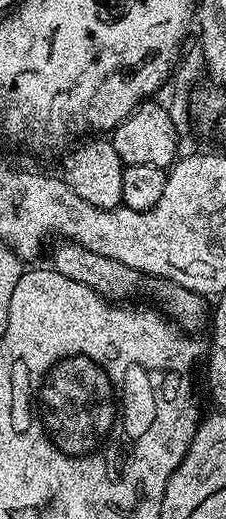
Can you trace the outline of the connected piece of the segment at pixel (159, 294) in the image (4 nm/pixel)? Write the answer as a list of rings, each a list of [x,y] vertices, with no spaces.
[[[59,242],[49,260],[50,267],[65,278],[73,278],[73,282],[81,282],[81,286],[89,286],[98,296],[112,302],[127,302],[130,296],[144,292],[150,303],[158,311],[166,314],[178,327],[188,334],[195,334],[198,328],[206,329],[209,324],[209,304],[197,292],[191,292],[172,280],[162,280],[160,276],[149,276],[133,270],[133,266],[125,266],[125,262],[117,262],[117,258],[105,258],[105,254],[93,254],[93,250],[85,250],[85,246],[70,242]]]

